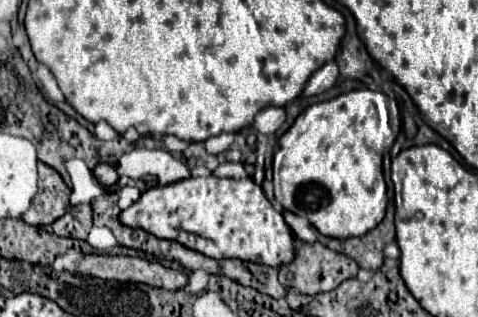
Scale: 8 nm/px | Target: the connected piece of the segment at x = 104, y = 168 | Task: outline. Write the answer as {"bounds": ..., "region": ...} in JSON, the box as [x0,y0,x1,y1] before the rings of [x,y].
{"bounds":[94,162,118,186],"region":[[[100,162],[96,168],[94,168],[94,176],[96,180],[102,184],[102,186],[114,186],[118,182],[118,172],[114,166],[110,164],[104,164]]]}

